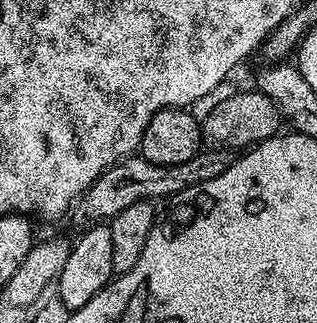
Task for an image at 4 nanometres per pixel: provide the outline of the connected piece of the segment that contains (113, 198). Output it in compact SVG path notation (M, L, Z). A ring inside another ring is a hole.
M199 149L192 159L175 165L157 165L141 155L131 155L117 161L111 169L106 169L82 194L76 205L76 213L82 217L91 217L91 222L98 223L124 211L131 203L137 201L154 201L158 197L173 199L177 193L188 187L196 187L208 179L216 179L216 175L224 175L228 167L236 160L235 154L228 149ZM103 217L103 218L102 218Z

